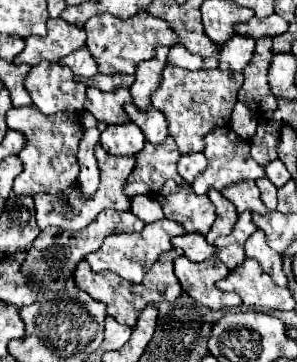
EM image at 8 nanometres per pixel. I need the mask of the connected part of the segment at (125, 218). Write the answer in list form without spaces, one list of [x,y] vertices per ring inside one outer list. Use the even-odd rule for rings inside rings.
[[[105,210],[99,214],[87,228],[75,232],[73,238],[67,238],[61,228],[47,228],[35,238],[31,248],[27,250],[27,258],[23,262],[23,274],[35,274],[35,278],[43,278],[47,282],[47,290],[63,290],[67,288],[67,280],[73,278],[75,266],[87,256],[87,252],[99,250],[101,242],[109,234],[123,234],[123,232],[139,232],[143,230],[143,222],[133,212],[117,212],[117,210]],[[113,218],[117,218],[117,228],[113,226]]]

